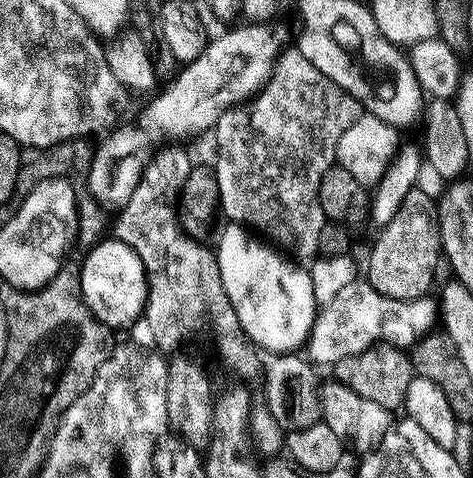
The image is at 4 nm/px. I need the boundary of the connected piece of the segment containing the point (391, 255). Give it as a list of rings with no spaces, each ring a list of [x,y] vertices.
[[[416,187],[409,195],[405,195],[397,215],[393,215],[393,219],[389,219],[389,223],[378,230],[379,238],[376,239],[375,246],[372,247],[371,254],[367,257],[366,281],[383,295],[393,299],[412,301],[418,297],[428,296],[432,292],[431,284],[435,281],[439,261],[441,265],[443,244],[439,230],[439,211],[436,202],[434,200],[431,202],[430,195],[422,193],[421,189]]]

